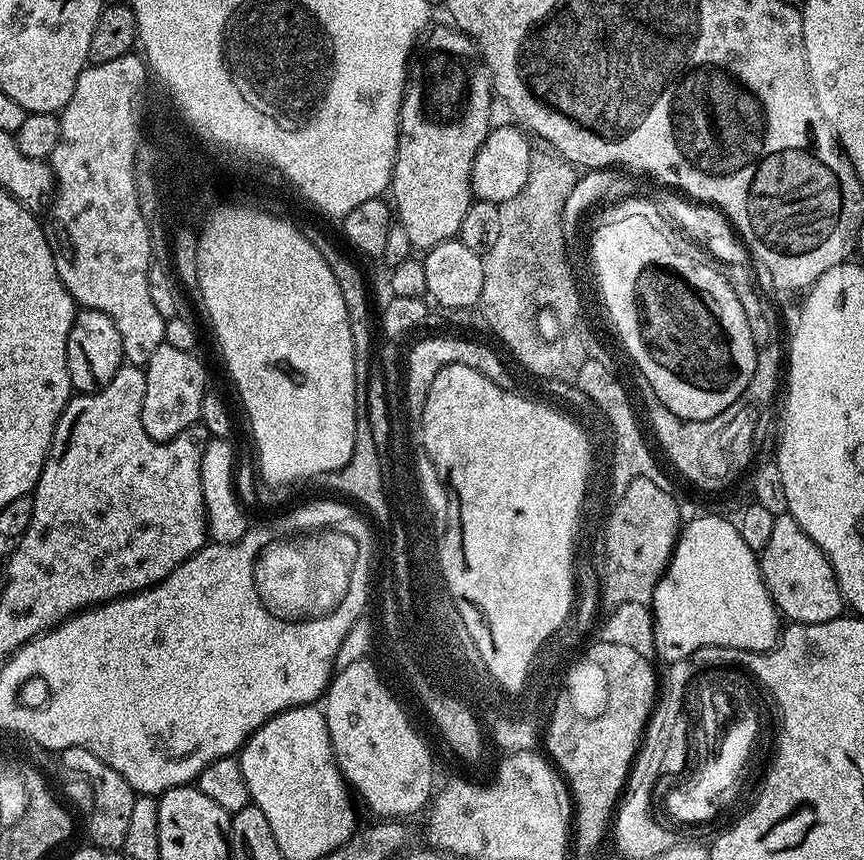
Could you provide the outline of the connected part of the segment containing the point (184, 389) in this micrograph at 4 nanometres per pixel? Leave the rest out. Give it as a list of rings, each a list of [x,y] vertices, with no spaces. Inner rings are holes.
[[[162,343],[158,350],[154,350],[154,354],[150,354],[147,364],[143,365],[146,398],[142,398],[142,426],[152,440],[172,440],[182,434],[182,430],[200,420],[202,398],[206,391],[204,383],[208,376],[198,357],[199,355]]]

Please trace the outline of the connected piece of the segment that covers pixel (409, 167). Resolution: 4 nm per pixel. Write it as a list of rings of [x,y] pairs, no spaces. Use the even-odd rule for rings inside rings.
[[[455,26],[447,27],[429,27],[423,33],[408,65],[404,96],[400,100],[400,129],[392,167],[390,200],[394,205],[395,219],[404,227],[406,238],[410,238],[413,249],[416,250],[427,250],[459,237],[462,217],[474,199],[472,195],[474,158],[482,142],[488,137],[490,125],[493,123],[494,93],[484,57],[480,55],[480,50],[472,37]]]

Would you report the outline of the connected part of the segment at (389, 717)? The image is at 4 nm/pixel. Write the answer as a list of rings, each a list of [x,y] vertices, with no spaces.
[[[365,658],[339,669],[322,697],[332,753],[349,789],[364,799],[373,817],[408,818],[404,816],[423,809],[434,795],[432,752],[421,733],[405,724],[393,689],[384,685],[370,661]]]

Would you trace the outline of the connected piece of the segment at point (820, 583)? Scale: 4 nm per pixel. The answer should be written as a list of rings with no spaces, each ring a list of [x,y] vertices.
[[[777,516],[770,543],[766,550],[758,553],[758,559],[764,585],[781,617],[789,616],[787,619],[797,624],[817,624],[830,622],[845,611],[844,595],[840,592],[832,564],[792,516]]]

